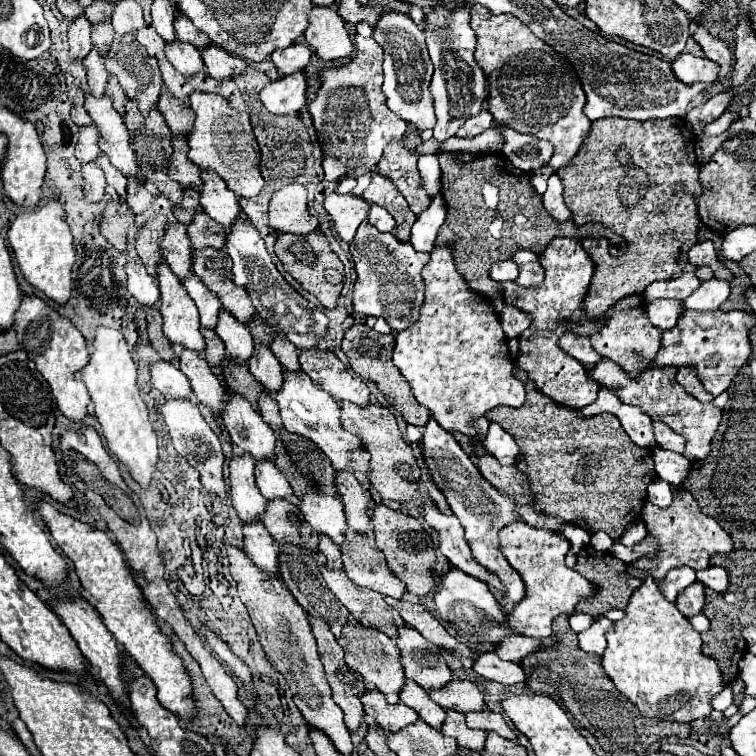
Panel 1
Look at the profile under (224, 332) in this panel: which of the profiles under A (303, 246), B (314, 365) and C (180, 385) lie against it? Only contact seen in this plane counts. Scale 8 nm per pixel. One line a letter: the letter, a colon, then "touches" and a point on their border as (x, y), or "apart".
A: apart
B: apart
C: apart

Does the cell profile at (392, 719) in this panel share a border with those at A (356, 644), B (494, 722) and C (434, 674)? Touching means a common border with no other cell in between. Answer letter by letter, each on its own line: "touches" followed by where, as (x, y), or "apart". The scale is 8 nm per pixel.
A: touches (383, 695)
B: apart
C: apart

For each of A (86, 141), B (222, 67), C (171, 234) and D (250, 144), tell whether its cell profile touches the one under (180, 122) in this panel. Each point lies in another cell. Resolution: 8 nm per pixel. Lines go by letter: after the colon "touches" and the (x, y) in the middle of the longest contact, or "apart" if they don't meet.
A: apart
B: apart
C: apart
D: touches (194, 115)

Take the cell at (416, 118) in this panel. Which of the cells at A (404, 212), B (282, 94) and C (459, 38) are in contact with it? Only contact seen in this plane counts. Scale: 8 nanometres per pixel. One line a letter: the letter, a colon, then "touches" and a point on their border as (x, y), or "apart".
A: apart
B: apart
C: touches (431, 77)

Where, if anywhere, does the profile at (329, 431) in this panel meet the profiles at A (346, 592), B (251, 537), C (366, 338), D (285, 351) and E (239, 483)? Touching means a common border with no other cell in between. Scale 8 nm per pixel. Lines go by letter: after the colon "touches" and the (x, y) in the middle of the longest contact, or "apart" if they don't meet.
A: apart
B: apart
C: apart
D: touches (291, 370)
E: apart

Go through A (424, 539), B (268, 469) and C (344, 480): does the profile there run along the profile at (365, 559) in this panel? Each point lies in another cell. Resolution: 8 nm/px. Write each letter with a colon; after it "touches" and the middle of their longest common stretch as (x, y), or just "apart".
A: touches (386, 562)
B: apart
C: touches (358, 530)

